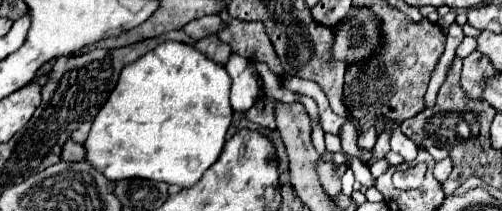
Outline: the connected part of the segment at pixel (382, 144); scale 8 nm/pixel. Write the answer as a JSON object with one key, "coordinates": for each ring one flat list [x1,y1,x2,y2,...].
{"coordinates":[[396,121,393,125,388,126,384,133,380,133,378,135,378,141,376,141,376,145,374,145,374,149,372,149,372,159,366,163,366,167,372,167,372,163,374,161,378,161,378,159,382,159,388,151,390,151,390,129,393,126,400,126,401,122]]}

